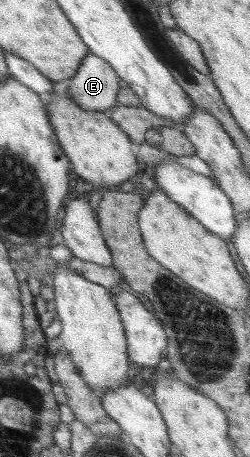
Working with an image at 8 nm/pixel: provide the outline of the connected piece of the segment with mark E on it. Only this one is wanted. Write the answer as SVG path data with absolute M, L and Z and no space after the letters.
M87 54L70 80L67 94L82 110L106 113L117 104L120 77L98 55Z

